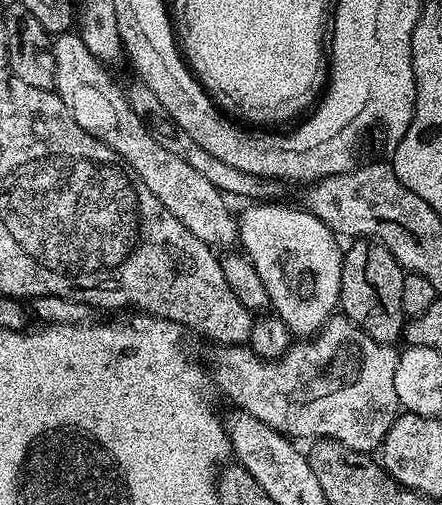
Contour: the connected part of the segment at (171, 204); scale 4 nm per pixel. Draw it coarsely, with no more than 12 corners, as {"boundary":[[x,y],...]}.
{"boundary":[[77,31],[53,37],[53,91],[215,250],[239,243],[227,197],[164,150]]}

